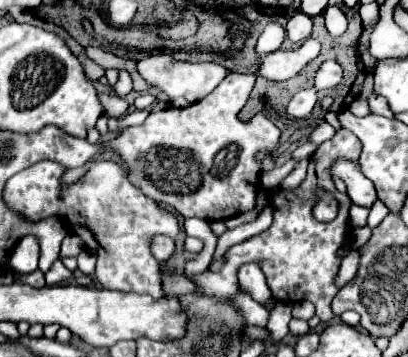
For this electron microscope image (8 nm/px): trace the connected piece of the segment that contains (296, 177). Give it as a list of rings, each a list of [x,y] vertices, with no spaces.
[[[303,160],[303,162],[297,166],[297,170],[293,170],[293,172],[291,172],[283,182],[281,182],[281,186],[285,186],[285,188],[297,188],[297,186],[305,180],[307,162],[309,162],[309,160]]]

